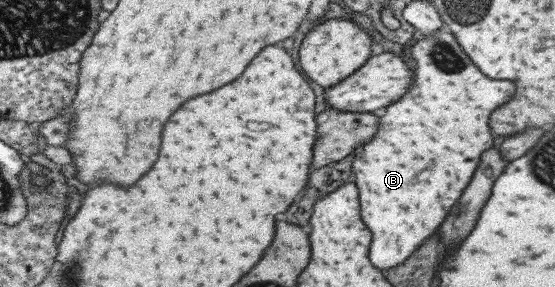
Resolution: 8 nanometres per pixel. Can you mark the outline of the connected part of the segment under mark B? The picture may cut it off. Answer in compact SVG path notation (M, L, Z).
M445 27L436 29L432 35L424 35L422 39L416 41L409 47L410 57L414 59L414 77L418 77L418 83L414 81L414 91L410 91L410 95L406 95L406 99L402 99L402 103L394 103L394 107L388 107L386 109L386 115L382 117L382 131L378 133L378 139L374 139L374 143L366 145L362 149L362 153L356 157L354 161L354 171L356 171L356 183L358 187L362 187L362 215L366 215L366 223L370 223L372 231L374 231L374 251L370 251L370 257L372 257L372 263L382 269L382 271L388 271L400 263L404 263L404 259L408 259L426 239L424 237L430 237L444 219L440 219L440 209L448 211L456 199L460 197L462 189L468 185L478 161L480 161L480 155L482 151L490 149L492 147L492 137L490 137L490 129L488 129L488 117L490 113L500 107L502 103L510 101L512 95L514 95L514 85L510 81L490 81L486 79L470 61L469 57L464 55L462 48L457 44L453 34Z

